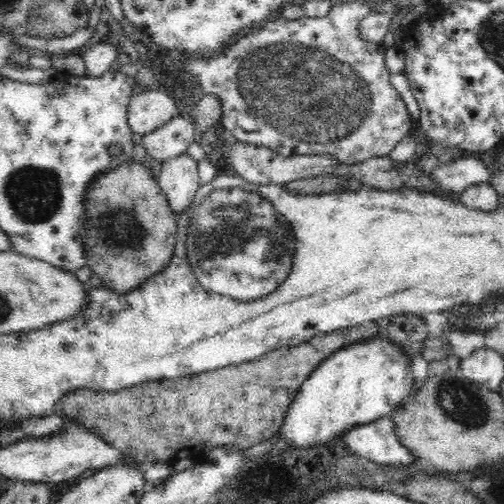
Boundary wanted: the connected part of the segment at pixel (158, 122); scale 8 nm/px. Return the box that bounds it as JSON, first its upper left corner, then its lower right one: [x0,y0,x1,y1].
[127,89,177,135]

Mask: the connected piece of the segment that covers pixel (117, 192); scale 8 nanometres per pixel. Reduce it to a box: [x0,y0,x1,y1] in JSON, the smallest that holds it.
[84,162,177,294]

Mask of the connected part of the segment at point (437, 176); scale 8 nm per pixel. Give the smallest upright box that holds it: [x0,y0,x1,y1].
[431,157,491,194]

